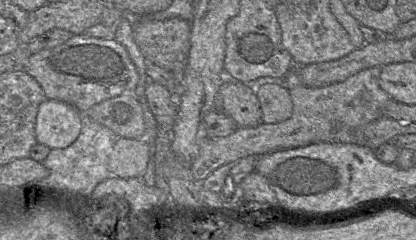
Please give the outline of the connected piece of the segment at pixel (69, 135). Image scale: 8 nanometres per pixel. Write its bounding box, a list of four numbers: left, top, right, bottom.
[35,100,82,149]

